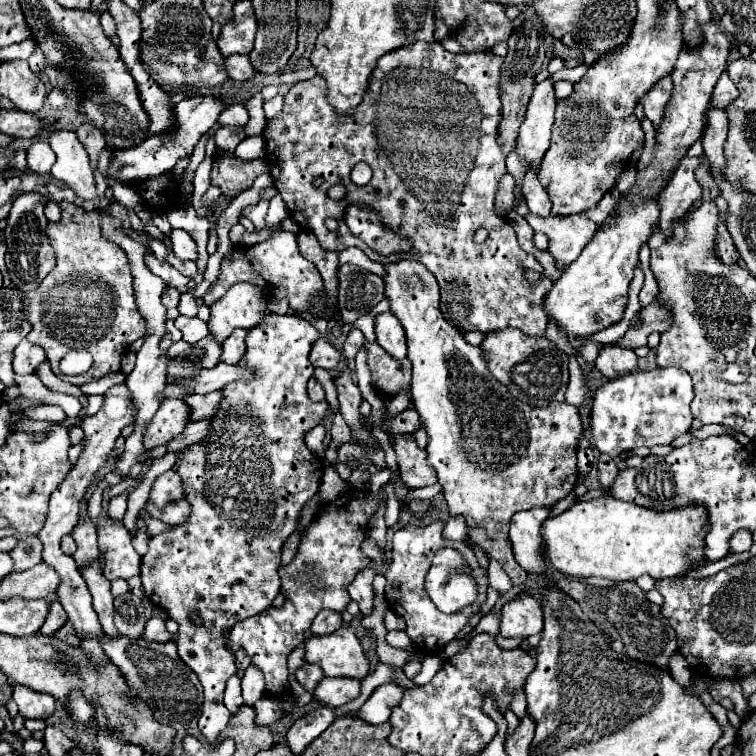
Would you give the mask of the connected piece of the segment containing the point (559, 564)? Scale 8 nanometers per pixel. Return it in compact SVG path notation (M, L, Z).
M604 496L590 502L578 500L566 512L554 518L546 518L542 524L542 542L544 542L544 558L556 570L572 578L602 576L620 582L620 580L636 580L638 576L648 574L654 580L662 580L662 578L682 576L692 568L692 564L696 564L702 558L700 546L704 546L702 538L706 536L704 534L706 530L708 530L706 512L702 506L686 506L670 512L656 512L636 506L632 502L622 502L612 496Z

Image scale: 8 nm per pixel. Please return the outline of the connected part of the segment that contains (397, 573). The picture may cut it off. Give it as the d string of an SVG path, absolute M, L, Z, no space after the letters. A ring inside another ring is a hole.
M434 520L428 526L416 526L416 524L408 524L404 528L400 528L396 532L396 536L392 538L392 562L390 562L390 570L386 574L386 602L388 608L392 612L396 612L398 616L402 616L406 620L406 634L410 636L414 650L422 656L428 654L440 654L442 648L456 638L456 634L466 628L470 616L478 614L482 604L486 602L488 590L488 572L481 568L474 551L466 545L464 541L452 541L442 538L442 530L444 530L444 522L442 520ZM452 547L458 550L466 564L471 568L471 574L474 580L478 582L478 600L472 606L466 606L460 612L454 614L444 614L440 612L434 602L428 598L426 590L424 590L424 576L432 564L432 558L436 554L436 550L440 548Z

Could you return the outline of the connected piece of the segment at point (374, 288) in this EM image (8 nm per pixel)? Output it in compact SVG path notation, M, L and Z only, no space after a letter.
M354 264L338 268L340 280L340 316L346 324L368 314L384 298L384 280Z

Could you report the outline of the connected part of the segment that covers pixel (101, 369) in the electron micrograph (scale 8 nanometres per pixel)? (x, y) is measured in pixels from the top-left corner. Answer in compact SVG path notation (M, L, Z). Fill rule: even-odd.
M60 202L62 218L54 224L48 224L46 236L56 252L56 266L54 270L40 282L40 286L28 294L28 322L32 324L30 334L26 336L32 344L40 344L46 350L46 356L52 364L54 374L70 382L74 386L82 386L86 382L92 382L94 378L100 378L104 374L112 374L120 370L120 360L128 352L130 344L146 334L144 318L138 314L136 308L136 296L132 288L132 274L128 266L128 256L120 246L114 246L114 242L108 242L102 236L100 230L100 216L104 212L98 210L84 210L82 206L74 206L70 202ZM68 350L88 350L94 356L94 366L80 376L64 376L58 370L58 362L62 360L64 352Z

